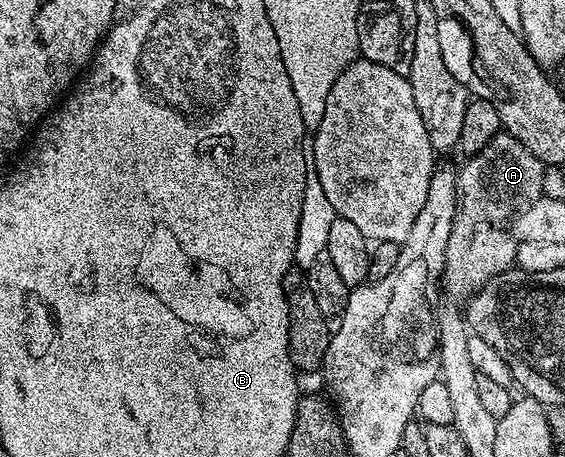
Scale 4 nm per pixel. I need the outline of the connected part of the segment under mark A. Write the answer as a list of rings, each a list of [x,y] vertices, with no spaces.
[[[503,131],[494,135],[482,151],[471,154],[468,161],[456,173],[457,209],[454,211],[453,227],[450,229],[449,242],[446,243],[445,267],[442,285],[448,288],[452,297],[467,298],[479,289],[485,288],[491,277],[505,273],[513,268],[516,259],[517,240],[510,232],[510,222],[517,212],[533,204],[545,192],[544,172],[546,166],[525,147],[514,135]]]

